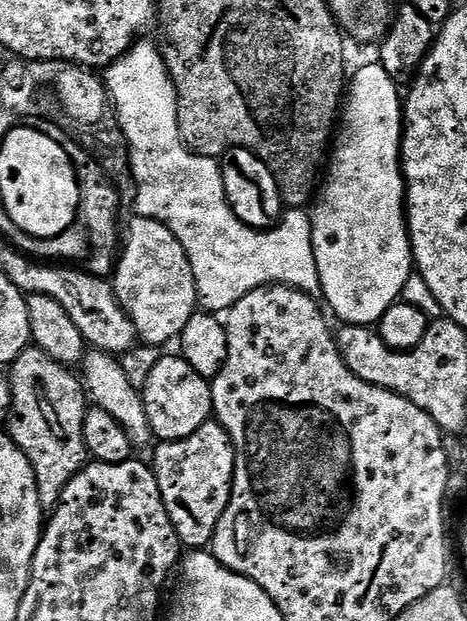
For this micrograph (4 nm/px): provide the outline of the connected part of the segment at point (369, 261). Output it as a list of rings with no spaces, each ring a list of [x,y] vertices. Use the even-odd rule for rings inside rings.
[[[380,64],[361,66],[354,74],[352,71],[339,114],[335,145],[327,158],[327,173],[311,210],[313,251],[321,277],[321,294],[329,301],[328,309],[333,309],[346,326],[372,327],[380,323],[387,308],[404,295],[401,293],[409,282],[409,270],[411,274],[415,266],[405,208],[405,176],[401,173],[403,94],[397,91],[397,86]]]

